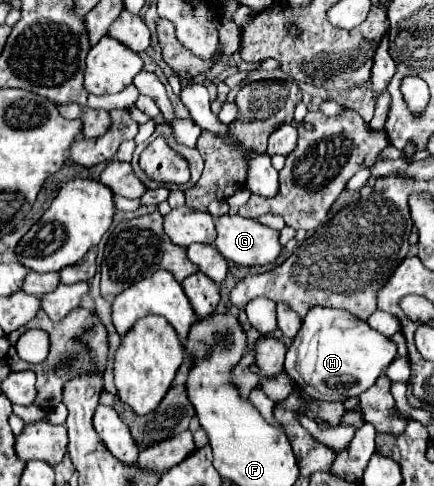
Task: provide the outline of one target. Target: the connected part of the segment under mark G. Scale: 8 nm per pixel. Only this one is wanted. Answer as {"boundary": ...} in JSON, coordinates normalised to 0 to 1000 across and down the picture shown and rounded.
{"boundary":[[[509,444],[495,457],[495,473],[500,473],[500,494],[495,506],[500,514],[532,539],[560,543],[560,547],[620,547],[629,543],[652,506],[643,498],[643,473],[629,473],[592,453],[578,449],[560,449],[560,444]]]}

